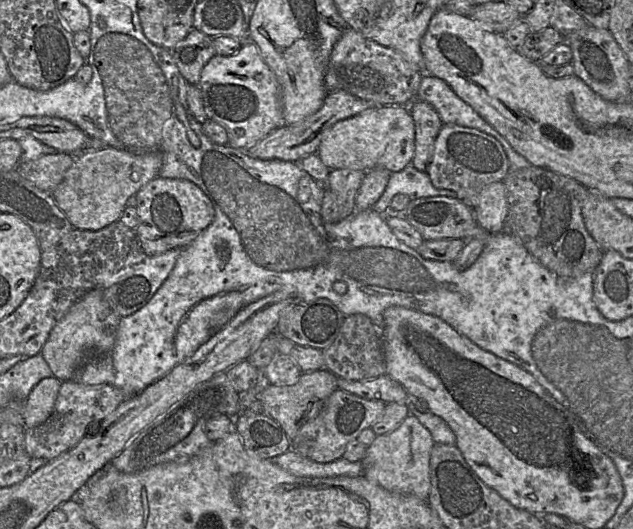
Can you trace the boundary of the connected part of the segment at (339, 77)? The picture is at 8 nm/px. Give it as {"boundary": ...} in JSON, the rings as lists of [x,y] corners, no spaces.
{"boundary":[[[346,28],[333,47],[324,82],[328,93],[345,91],[358,99],[373,102],[376,106],[409,105],[417,98],[423,74],[400,52],[363,37],[360,31]]]}

